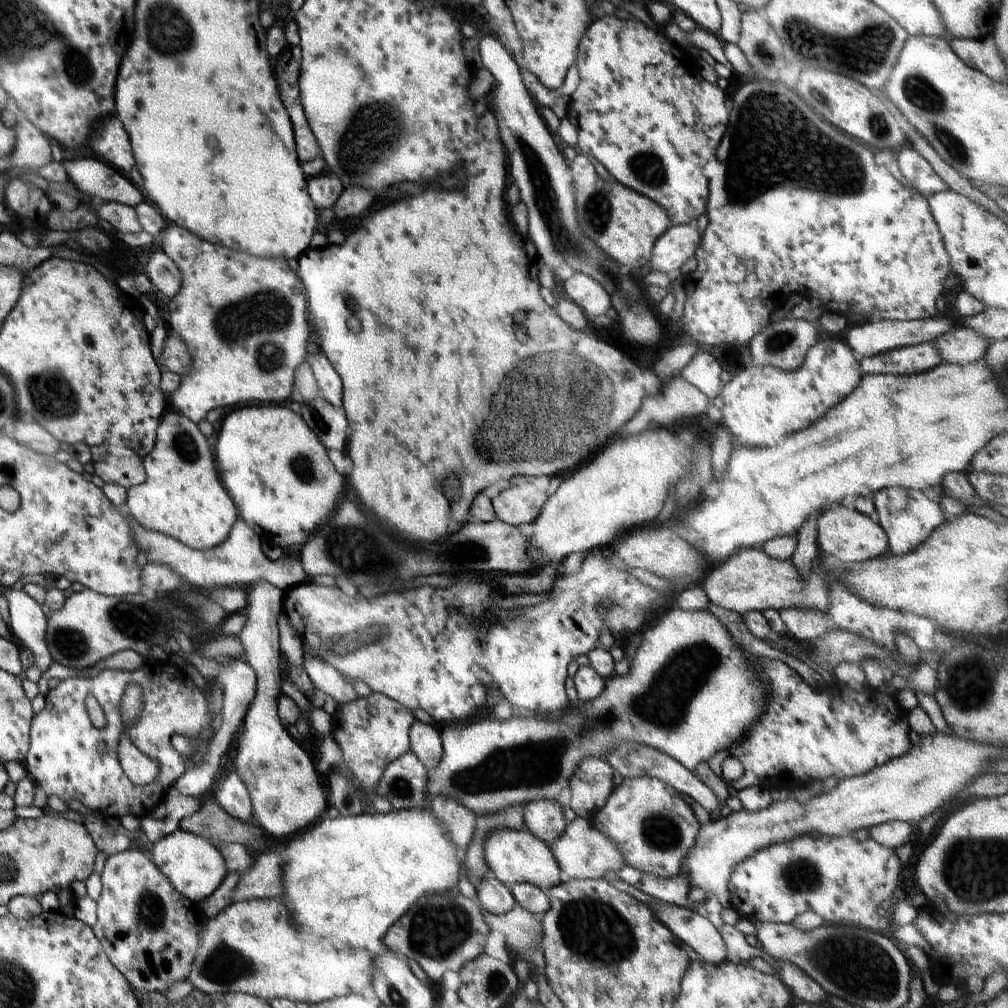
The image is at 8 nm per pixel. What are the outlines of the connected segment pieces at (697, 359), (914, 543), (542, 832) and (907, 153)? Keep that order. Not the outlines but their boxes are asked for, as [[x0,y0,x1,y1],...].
[[682,351,723,399],[872,488,949,556],[521,801,568,845],[898,144,949,196]]

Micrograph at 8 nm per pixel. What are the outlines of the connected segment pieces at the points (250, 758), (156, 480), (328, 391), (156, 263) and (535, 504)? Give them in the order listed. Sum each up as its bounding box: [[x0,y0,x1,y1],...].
[[234,581,326,836],[125,412,239,550],[306,354,342,410],[145,250,180,298],[491,483,548,528]]

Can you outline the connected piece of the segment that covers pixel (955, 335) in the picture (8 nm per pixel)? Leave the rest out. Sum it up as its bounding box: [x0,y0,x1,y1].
[932,326,989,365]

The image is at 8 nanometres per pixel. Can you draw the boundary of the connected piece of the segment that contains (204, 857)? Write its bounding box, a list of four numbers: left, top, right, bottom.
[151,829,228,902]

